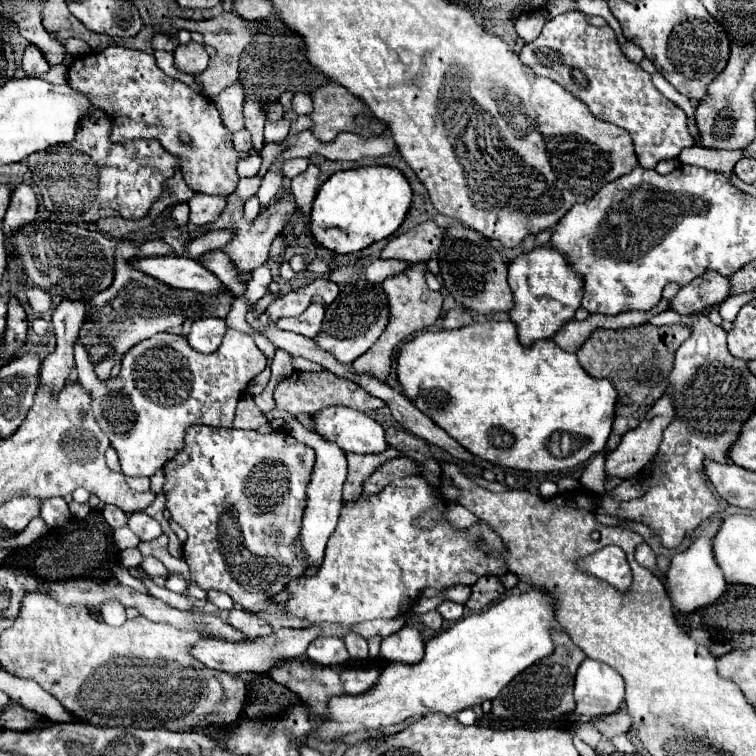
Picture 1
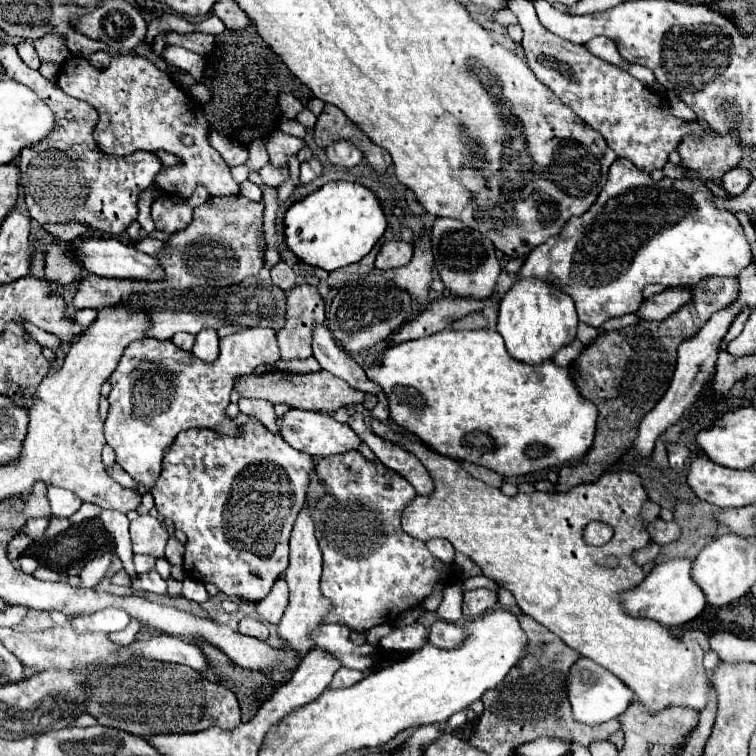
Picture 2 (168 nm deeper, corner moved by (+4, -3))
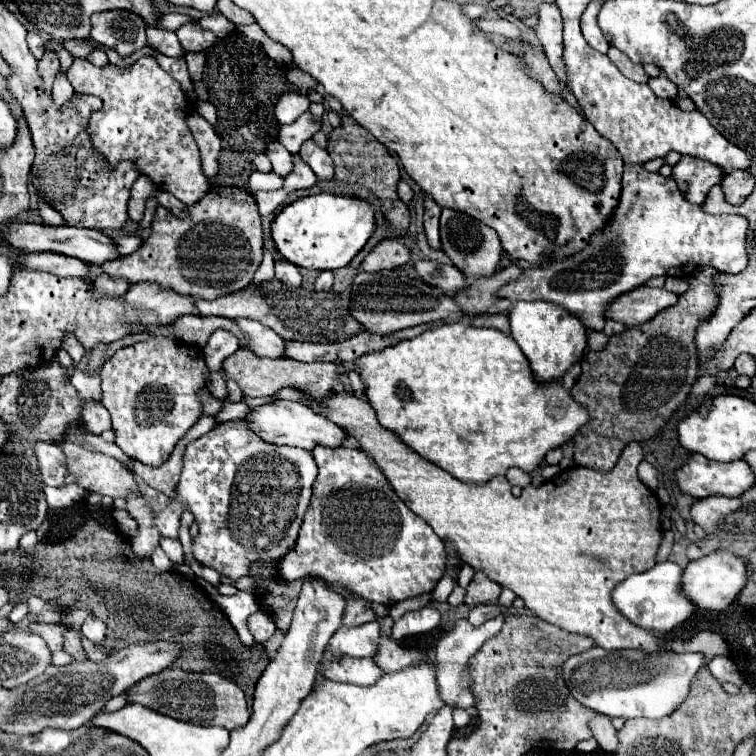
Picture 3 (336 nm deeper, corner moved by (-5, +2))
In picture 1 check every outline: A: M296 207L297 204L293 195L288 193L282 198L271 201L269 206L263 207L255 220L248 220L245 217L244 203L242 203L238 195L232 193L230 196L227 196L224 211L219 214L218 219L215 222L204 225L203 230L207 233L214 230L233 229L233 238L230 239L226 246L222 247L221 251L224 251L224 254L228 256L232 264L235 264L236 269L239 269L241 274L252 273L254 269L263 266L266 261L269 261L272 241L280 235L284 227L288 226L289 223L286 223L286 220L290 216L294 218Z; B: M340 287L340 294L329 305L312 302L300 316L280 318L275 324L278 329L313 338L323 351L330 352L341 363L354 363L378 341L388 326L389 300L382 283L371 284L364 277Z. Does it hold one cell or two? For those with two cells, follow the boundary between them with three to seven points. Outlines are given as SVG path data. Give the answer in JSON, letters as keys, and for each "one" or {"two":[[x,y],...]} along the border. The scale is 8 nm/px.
{"A":"one","B":{"two":[[325,306],[320,331],[313,338]]}}

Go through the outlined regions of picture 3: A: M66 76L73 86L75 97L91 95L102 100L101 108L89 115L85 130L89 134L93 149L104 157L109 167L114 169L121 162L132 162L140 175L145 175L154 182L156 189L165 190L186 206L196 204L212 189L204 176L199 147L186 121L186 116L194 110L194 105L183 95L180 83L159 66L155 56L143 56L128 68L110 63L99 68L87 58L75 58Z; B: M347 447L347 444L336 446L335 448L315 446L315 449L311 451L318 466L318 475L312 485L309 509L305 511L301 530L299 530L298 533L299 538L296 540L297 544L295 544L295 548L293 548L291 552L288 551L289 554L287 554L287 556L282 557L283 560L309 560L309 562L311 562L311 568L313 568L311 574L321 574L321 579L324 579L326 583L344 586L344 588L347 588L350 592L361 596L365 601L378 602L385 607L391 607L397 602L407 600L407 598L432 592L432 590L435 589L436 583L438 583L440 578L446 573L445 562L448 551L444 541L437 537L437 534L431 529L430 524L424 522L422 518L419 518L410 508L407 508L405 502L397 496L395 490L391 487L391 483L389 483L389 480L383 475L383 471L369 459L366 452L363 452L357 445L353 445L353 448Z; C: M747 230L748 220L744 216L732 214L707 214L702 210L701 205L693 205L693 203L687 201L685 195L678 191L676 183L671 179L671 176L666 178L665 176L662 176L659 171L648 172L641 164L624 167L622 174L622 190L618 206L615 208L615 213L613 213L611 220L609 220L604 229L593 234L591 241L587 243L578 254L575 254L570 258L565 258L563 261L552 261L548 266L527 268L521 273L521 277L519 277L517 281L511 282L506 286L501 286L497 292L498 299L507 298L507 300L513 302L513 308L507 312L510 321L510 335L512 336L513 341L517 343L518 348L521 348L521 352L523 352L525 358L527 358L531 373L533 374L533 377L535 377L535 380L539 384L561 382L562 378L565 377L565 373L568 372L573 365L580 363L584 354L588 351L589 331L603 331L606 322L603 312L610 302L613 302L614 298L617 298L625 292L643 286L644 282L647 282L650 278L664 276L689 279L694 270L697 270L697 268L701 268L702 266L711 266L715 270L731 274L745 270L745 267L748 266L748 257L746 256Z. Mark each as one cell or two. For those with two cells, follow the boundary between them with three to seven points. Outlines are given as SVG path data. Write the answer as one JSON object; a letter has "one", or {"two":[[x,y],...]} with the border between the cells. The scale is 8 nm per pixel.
{"A":"one","B":"one","C":{"two":[[513,303],[519,300],[538,299],[557,303],[573,312],[589,330]]}}

